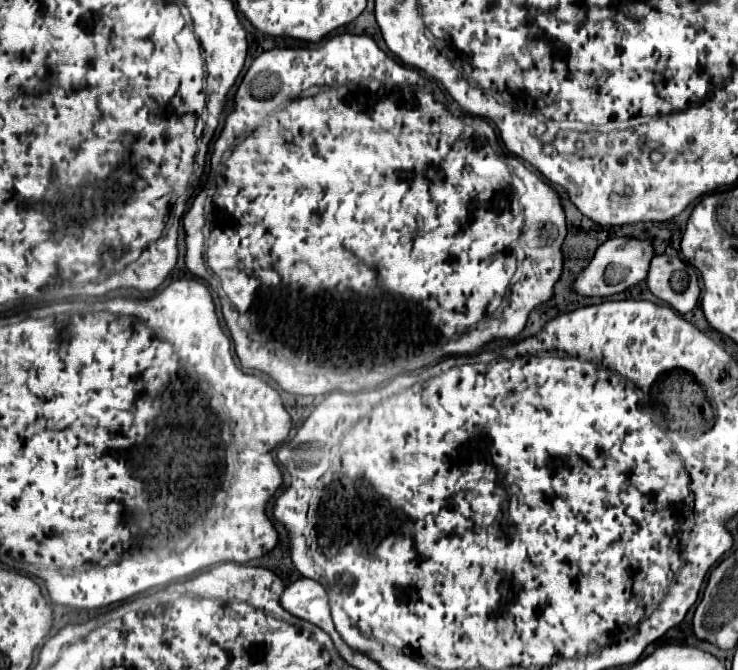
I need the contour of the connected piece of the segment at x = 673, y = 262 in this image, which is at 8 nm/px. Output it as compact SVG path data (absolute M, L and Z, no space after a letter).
M655 256L647 276L649 290L669 304L679 314L687 314L695 308L701 288L695 268L677 256Z

